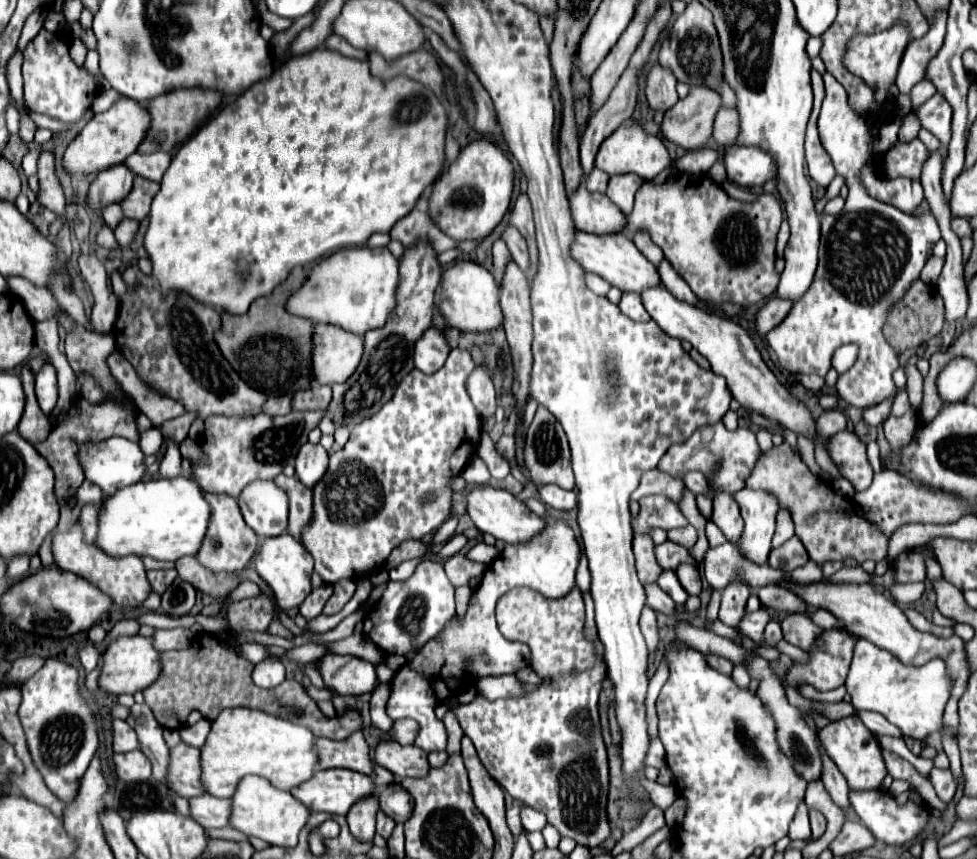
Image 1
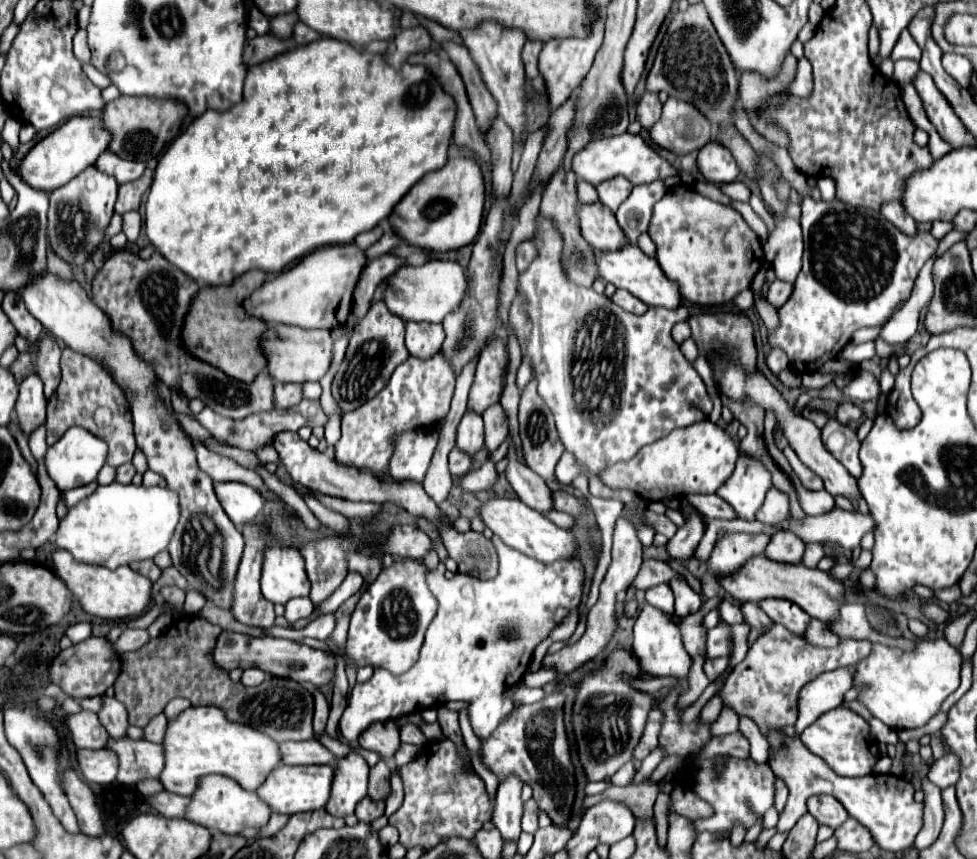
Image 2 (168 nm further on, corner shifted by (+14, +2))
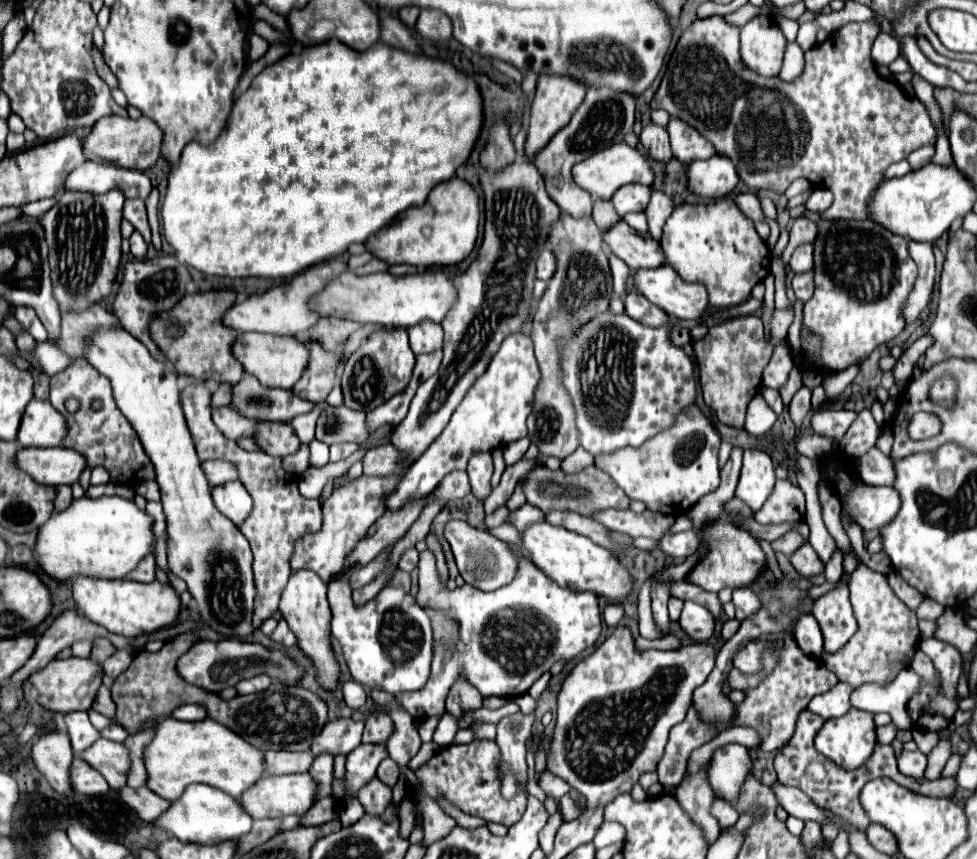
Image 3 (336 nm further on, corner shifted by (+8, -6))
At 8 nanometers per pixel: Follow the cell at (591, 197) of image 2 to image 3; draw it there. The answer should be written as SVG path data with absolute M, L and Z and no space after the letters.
M593 200L593 220L599 230L607 230L619 220L619 216L615 208L611 208L609 200Z

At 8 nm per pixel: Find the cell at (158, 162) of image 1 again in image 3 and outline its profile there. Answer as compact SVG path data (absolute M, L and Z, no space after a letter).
M97 162L81 164L65 180L65 190L105 194L115 188L121 190L125 198L145 200L151 192L151 182L145 172L121 168L115 164L97 164Z

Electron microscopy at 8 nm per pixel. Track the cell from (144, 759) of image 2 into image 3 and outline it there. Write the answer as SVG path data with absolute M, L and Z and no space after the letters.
M99 738L91 748L87 748L81 758L97 768L113 790L119 790L127 784L127 774L131 770L131 758L121 742Z

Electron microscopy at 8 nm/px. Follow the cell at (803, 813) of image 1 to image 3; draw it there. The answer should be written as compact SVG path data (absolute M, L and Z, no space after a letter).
M803 710L799 714L799 720L797 720L797 728L795 728L795 734L793 738L789 740L789 744L775 756L775 770L777 770L777 780L779 784L783 786L795 786L799 788L801 792L805 792L811 800L815 800L817 804L821 804L821 808L829 808L833 810L835 814L843 816L845 820L849 820L853 826L857 826L859 830L865 830L871 822L869 818L865 816L861 804L859 804L859 792L863 788L865 782L869 780L875 780L875 778L891 778L895 780L897 784L901 786L907 786L907 788L913 788L913 792L919 792L919 794L925 794L925 796L941 796L941 798L947 798L955 792L957 788L957 782L955 778L937 778L937 780L915 780L915 778L907 778L903 776L899 770L897 770L897 760L895 760L895 754L893 754L893 748L891 746L885 746L885 744L877 744L875 746L875 752L873 756L863 764L863 768L857 768L857 770L843 770L839 768L837 764L833 764L831 760L827 760L825 756L821 756L815 748L813 748L813 738L817 734L817 730L823 726L823 718L809 712L809 710Z

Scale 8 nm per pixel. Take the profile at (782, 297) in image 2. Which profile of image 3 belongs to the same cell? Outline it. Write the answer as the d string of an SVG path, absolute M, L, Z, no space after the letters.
M805 272L805 274L795 274L793 282L793 292L797 296L797 300L801 302L807 302L811 296L813 296L813 272Z

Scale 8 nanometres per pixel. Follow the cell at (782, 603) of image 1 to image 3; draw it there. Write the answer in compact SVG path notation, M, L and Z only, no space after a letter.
M811 614L801 616L795 622L793 636L795 636L799 648L803 648L803 652L807 652L807 656L815 656L815 658L821 656L821 652L823 652L823 636L821 636L817 620Z

